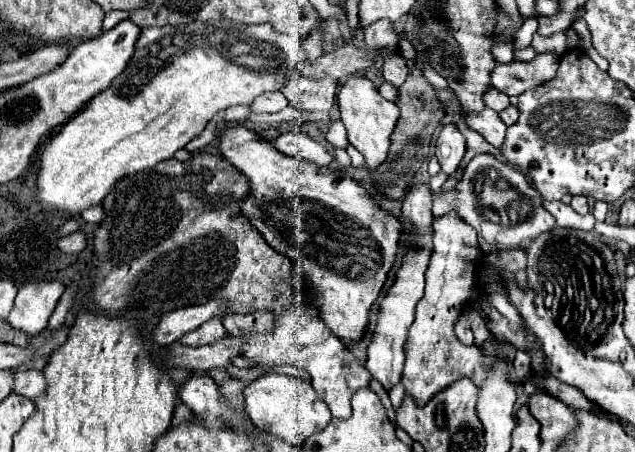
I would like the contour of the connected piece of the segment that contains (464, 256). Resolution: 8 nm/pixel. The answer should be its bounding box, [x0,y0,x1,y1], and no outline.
[401,216,489,406]

